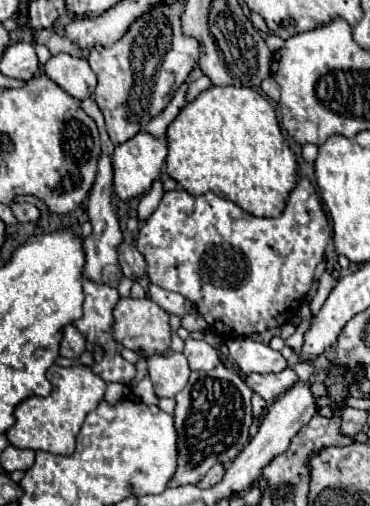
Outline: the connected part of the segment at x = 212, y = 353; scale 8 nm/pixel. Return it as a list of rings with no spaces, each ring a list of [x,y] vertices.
[[[187,339],[183,353],[185,353],[187,361],[189,361],[191,371],[211,371],[221,363],[217,351],[207,341]]]

